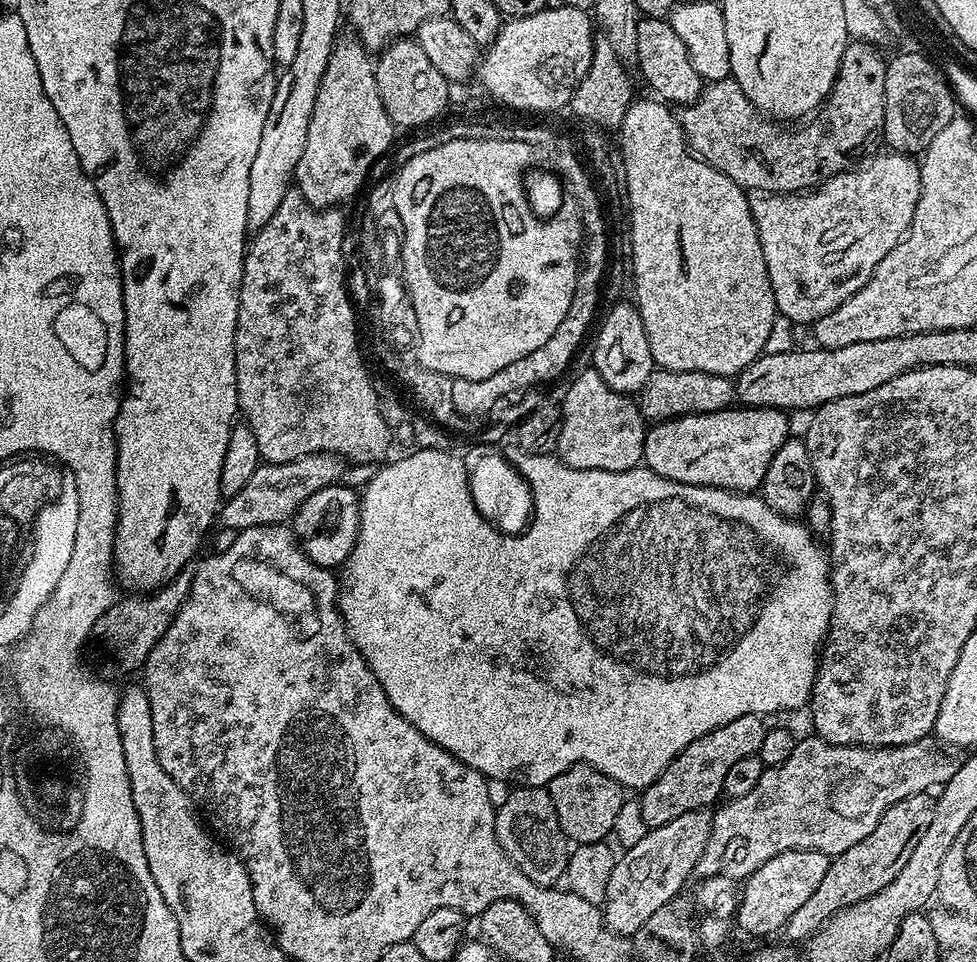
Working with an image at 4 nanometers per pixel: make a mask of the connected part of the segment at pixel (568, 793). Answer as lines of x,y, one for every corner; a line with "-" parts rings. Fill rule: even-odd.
575,764
570,770
562,770
562,774
551,780
546,789
557,812
558,826
573,845
607,841
612,836
618,810
622,810
626,799
625,789
614,782
614,778
589,764

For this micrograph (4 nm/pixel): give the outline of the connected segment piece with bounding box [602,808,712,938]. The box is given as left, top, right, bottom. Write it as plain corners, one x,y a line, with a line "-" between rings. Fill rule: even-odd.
699,808
674,818
674,822
666,822
666,826
650,828
646,838
623,849
610,873
602,905
608,928
619,936
631,938
658,910
671,905
683,890
684,883
693,879
711,833
712,812
708,808

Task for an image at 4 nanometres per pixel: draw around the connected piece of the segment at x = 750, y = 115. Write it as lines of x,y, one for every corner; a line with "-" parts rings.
852,40
842,54
840,69
828,99
816,109
811,118
805,119
799,126
785,126
759,112
754,102
750,102
746,94
742,94
742,86
738,86
736,80
729,78
705,83
700,97
693,104
683,105
678,112
678,119
689,149
701,160
726,174
726,178
733,180
737,186
753,193
802,193
819,188
831,176
849,171
848,159
875,132
877,135
883,129
888,60
880,51
877,45
865,44
863,40

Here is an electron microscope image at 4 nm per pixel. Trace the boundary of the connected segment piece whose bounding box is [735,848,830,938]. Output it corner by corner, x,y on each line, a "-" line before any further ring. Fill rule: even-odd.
807,848
806,850
790,850
782,854
774,854
774,858
770,858
770,862
766,862
762,866
758,866
758,870
754,870
754,874
743,881
745,886
745,894
742,896
742,902
737,908
735,923
744,932
749,932
752,936
764,936
760,938
768,938
771,932
779,933
783,929
784,924
790,918
790,914
794,914
794,910
798,910
805,904
806,898
810,898
810,894
814,894
814,890
818,890
818,886
822,882
828,869
828,861
830,857
825,852
815,852

